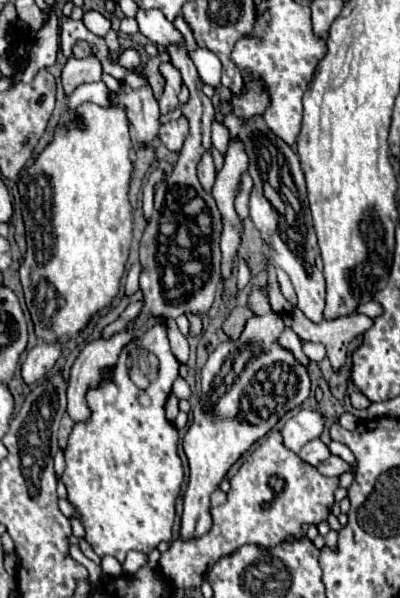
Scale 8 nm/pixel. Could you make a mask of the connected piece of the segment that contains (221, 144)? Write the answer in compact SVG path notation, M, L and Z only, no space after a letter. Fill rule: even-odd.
M214 120L214 124L211 127L211 141L212 146L224 156L226 150L228 150L230 136L228 136L228 130L224 130L224 126L220 126L220 122L216 122L216 120Z

